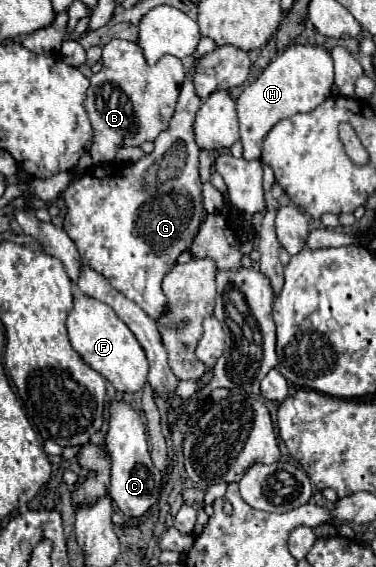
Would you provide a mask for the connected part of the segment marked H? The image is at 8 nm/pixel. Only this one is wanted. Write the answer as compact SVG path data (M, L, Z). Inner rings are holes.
M292 44L288 46L280 56L276 56L264 70L262 74L242 90L240 98L236 100L236 114L240 120L240 140L242 140L242 156L244 160L256 160L262 154L262 142L268 134L268 130L272 130L272 126L276 126L276 122L290 118L298 112L310 112L316 106L320 106L328 96L330 96L330 86L334 82L334 72L332 72L332 58L330 52L318 46L300 46L300 44Z

